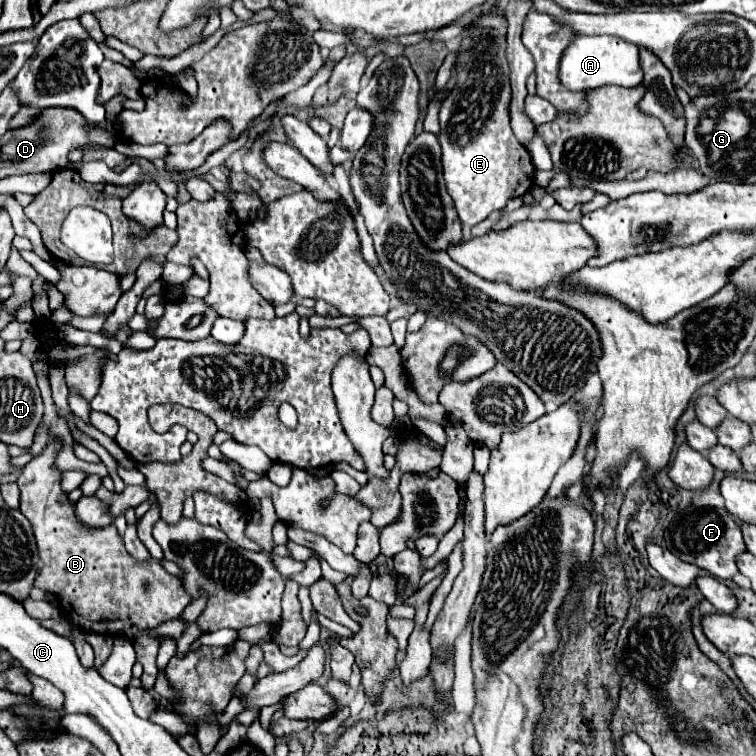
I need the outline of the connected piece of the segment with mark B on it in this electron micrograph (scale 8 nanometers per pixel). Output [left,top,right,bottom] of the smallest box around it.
[17,437,191,689]

